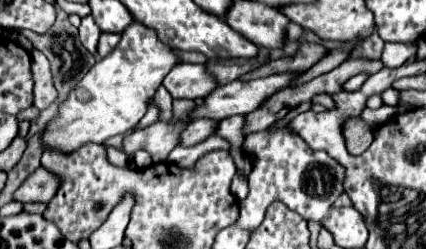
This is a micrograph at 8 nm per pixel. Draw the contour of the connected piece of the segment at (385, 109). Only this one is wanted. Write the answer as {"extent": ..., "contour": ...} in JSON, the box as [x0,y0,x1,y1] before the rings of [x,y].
{"extent":[360,104,395,127],"contour":[[[385,104],[377,110],[365,108],[360,117],[371,127],[376,127],[394,117],[395,109],[395,106]]]}

